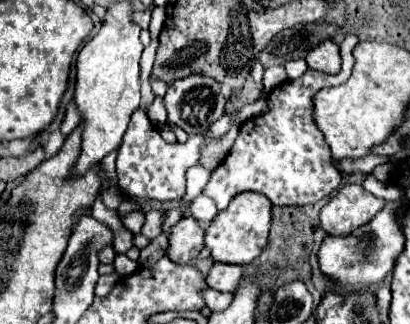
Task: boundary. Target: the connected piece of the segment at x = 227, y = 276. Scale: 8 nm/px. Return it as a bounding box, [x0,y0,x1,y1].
[207,263,243,291]

